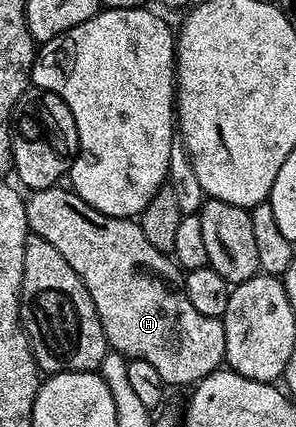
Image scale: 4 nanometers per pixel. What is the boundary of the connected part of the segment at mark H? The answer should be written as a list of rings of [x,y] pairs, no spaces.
[[[61,184],[48,186],[46,190],[32,191],[25,203],[25,211],[27,212],[27,224],[30,231],[36,237],[47,240],[47,244],[51,244],[51,248],[55,248],[55,252],[59,252],[59,256],[63,256],[63,260],[67,260],[67,264],[71,264],[73,271],[83,280],[83,284],[87,288],[87,292],[91,296],[91,300],[101,317],[101,323],[105,329],[105,339],[108,340],[110,347],[114,351],[118,350],[119,353],[126,354],[126,359],[129,360],[134,358],[147,360],[147,364],[151,364],[157,369],[159,376],[165,381],[166,387],[169,388],[173,388],[173,386],[192,387],[194,384],[203,381],[208,374],[222,369],[223,363],[227,358],[227,339],[225,337],[224,321],[219,318],[212,318],[211,316],[203,316],[196,310],[195,304],[191,304],[191,300],[185,295],[183,274],[176,261],[168,253],[157,251],[151,246],[150,241],[143,234],[140,221],[133,218],[112,218],[107,216],[103,212],[91,208],[91,204],[87,204],[79,195],[73,193],[72,189],[66,188]]]

